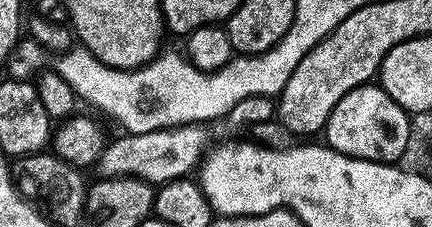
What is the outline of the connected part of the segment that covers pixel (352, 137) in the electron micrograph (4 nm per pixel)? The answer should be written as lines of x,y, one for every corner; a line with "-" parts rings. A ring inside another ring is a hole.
369,84
346,92
346,96
334,104
334,112
330,112
330,120
325,124
322,134
328,137
325,138
327,145
339,154
371,162
396,164
408,150
412,122
409,114
394,104
394,100
390,100
388,93
379,84

